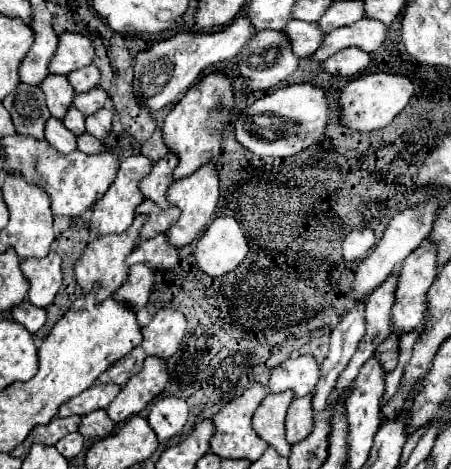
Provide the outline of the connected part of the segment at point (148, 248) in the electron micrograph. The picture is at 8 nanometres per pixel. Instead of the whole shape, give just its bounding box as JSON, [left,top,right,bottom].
[128,232,178,270]

